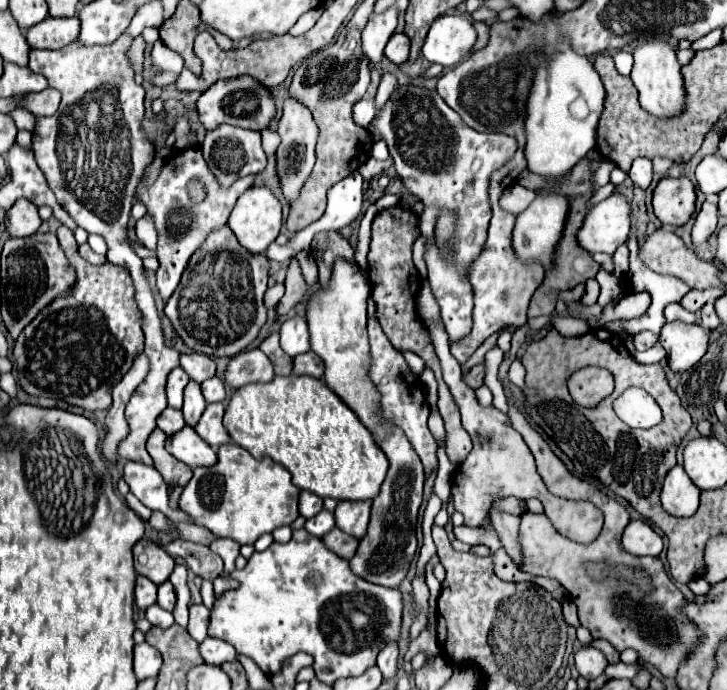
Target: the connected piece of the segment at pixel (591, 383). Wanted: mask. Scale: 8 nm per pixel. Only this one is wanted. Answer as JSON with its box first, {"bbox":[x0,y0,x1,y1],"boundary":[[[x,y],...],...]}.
{"bbox":[568,366,614,408],"boundary":[[[588,366],[588,368],[576,370],[576,374],[572,374],[572,378],[568,378],[568,388],[570,388],[570,396],[576,400],[576,404],[580,404],[584,408],[594,408],[606,396],[612,394],[614,378],[608,370]]]}

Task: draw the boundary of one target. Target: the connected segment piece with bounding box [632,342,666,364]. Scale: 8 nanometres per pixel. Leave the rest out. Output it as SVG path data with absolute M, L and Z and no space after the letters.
M656 342L650 350L644 350L644 352L634 352L632 354L640 364L658 364L660 360L666 358L666 350Z

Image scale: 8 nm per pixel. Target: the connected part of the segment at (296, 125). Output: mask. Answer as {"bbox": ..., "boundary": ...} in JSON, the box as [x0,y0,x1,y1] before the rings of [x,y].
{"bbox":[276,98,318,204],"boundary":[[[286,98],[284,112],[278,122],[278,134],[280,134],[282,142],[276,150],[276,172],[278,172],[278,180],[280,180],[280,190],[286,198],[286,202],[292,204],[300,196],[300,190],[314,168],[314,146],[316,146],[318,132],[316,132],[316,124],[314,124],[308,108],[304,108],[304,104],[300,104],[294,98]]]}

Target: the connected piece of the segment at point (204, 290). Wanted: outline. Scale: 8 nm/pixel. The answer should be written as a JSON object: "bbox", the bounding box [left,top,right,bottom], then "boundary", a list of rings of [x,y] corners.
{"bbox":[164,226,268,358],"boundary":[[[224,226],[216,232],[212,232],[212,236],[208,236],[206,244],[194,252],[188,268],[182,274],[178,288],[174,290],[170,300],[166,302],[164,312],[188,348],[192,348],[194,352],[202,352],[206,356],[232,358],[232,356],[240,354],[248,344],[252,344],[256,340],[260,328],[266,324],[266,318],[268,318],[268,310],[264,306],[266,282],[268,282],[266,256],[246,252],[238,244],[232,230],[228,226]]]}

